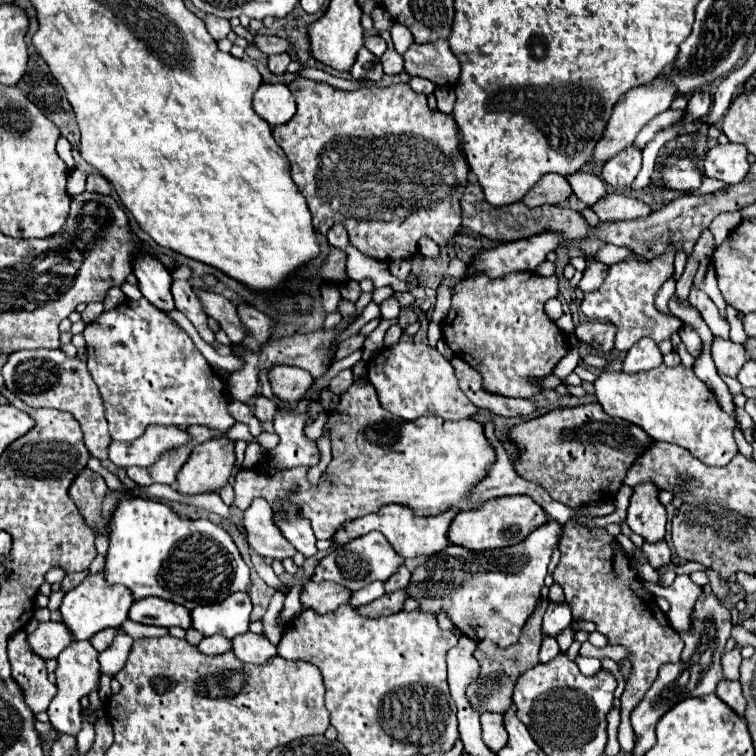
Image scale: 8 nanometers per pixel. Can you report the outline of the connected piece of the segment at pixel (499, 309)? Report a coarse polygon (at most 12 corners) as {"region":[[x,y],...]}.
{"region":[[470,274],[442,334],[484,388],[540,390],[568,352],[556,276]]}

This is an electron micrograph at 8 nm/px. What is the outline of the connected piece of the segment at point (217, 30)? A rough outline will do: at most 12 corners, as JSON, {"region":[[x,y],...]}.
{"region":[[196,14],[204,20],[214,40],[226,38],[230,22],[212,14]]}

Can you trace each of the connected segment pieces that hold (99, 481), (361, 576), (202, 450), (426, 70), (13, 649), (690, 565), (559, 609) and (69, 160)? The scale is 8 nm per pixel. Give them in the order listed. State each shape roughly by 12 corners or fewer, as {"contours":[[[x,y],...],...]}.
{"contours":[[[84,468],[70,486],[70,498],[96,532],[102,476]],[[380,532],[328,552],[312,580],[360,590],[404,560]],[[210,438],[192,450],[176,490],[220,490],[234,466],[236,442]],[[444,40],[412,44],[404,70],[448,88],[460,62]],[[24,630],[8,638],[12,678],[32,714],[56,696]],[[694,561],[680,565],[670,562],[657,569],[660,575],[667,570],[677,575],[704,571],[707,567]],[[550,602],[542,632],[554,636],[572,624],[568,602]],[[64,136],[58,138],[58,154],[68,168],[74,168],[72,146]]]}

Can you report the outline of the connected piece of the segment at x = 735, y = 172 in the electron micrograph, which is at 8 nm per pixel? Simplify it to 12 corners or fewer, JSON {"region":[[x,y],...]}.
{"region":[[740,144],[714,146],[704,174],[736,184],[748,174],[748,152]]}

